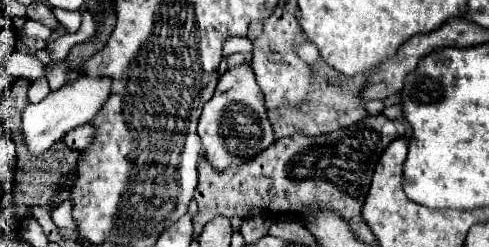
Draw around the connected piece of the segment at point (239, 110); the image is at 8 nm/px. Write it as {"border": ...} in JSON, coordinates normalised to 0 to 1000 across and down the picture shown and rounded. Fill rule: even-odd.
{"border":[[[511,251],[466,275],[438,364],[438,389],[417,421],[405,543],[417,591],[417,623],[438,680],[466,680],[474,664],[495,664],[536,615],[548,583],[560,575],[556,510],[544,470],[540,381],[524,332]]]}

